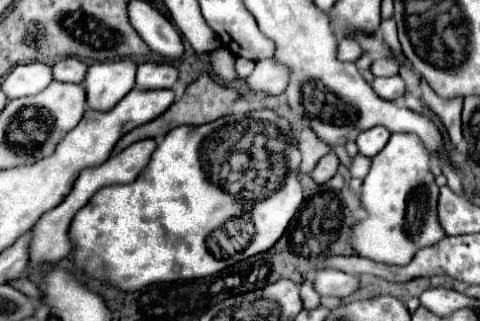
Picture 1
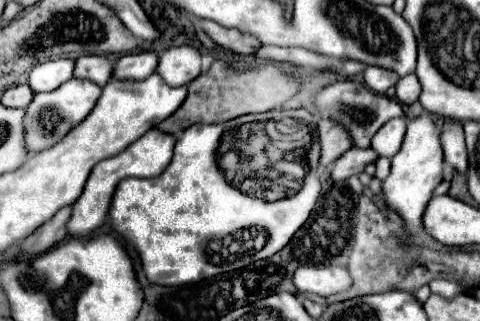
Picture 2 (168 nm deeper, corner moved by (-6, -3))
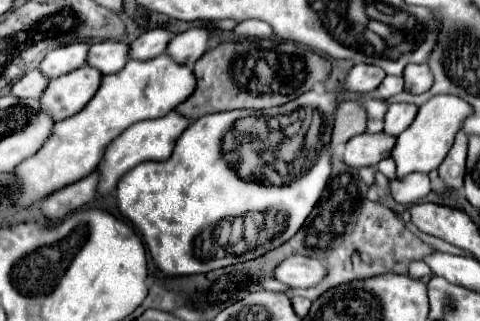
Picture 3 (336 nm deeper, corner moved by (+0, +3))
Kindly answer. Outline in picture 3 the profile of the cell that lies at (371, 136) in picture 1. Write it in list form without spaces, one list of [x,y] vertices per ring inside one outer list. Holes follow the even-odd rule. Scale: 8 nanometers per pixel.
[[[392,103],[384,117],[384,133],[390,137],[398,137],[416,117],[418,107],[410,103]]]

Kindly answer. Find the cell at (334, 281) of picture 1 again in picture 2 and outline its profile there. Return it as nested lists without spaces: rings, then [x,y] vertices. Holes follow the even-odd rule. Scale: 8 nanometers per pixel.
[[[298,267],[292,277],[294,285],[302,293],[314,293],[320,297],[336,295],[352,285],[352,279],[344,267]]]

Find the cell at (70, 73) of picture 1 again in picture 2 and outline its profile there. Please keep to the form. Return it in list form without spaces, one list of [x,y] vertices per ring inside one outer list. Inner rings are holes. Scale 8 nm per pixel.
[[[86,55],[86,57],[78,57],[76,59],[76,77],[82,79],[90,79],[96,85],[104,87],[110,77],[112,77],[112,69],[114,69],[114,61],[104,57],[104,55]]]

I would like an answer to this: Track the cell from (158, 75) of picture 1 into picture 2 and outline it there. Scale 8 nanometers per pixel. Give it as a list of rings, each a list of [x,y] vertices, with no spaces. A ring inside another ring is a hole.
[[[188,45],[170,47],[160,53],[156,73],[160,73],[160,77],[172,87],[188,85],[200,75],[200,51]]]

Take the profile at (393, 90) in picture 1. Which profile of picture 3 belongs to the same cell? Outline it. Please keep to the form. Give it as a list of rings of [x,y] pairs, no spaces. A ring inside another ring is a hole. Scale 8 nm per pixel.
[[[408,65],[404,69],[404,91],[408,93],[424,93],[432,87],[434,77],[430,75],[428,65]]]

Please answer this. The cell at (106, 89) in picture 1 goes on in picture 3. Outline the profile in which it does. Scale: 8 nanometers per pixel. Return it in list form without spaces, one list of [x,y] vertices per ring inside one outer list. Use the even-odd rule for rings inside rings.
[[[152,29],[142,33],[136,41],[130,43],[130,51],[128,51],[128,59],[134,61],[148,61],[158,57],[160,53],[166,51],[168,41],[172,39],[172,33],[166,29]]]

